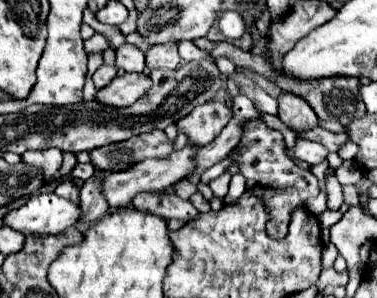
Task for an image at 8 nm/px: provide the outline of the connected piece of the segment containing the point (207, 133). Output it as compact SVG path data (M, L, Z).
M206 102L200 108L194 108L192 114L178 120L176 126L180 132L188 134L188 140L194 142L198 148L210 144L222 128L232 118L232 112L222 102Z

